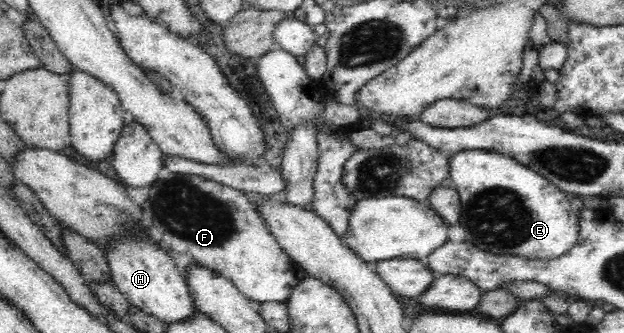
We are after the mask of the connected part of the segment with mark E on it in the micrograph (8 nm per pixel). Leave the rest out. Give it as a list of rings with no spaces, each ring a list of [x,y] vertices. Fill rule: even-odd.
[[[465,150],[452,157],[449,174],[452,185],[459,191],[463,206],[457,223],[466,232],[465,241],[477,245],[481,250],[545,261],[557,258],[577,242],[580,230],[577,215],[573,213],[569,202],[571,196],[529,166],[492,151]]]

